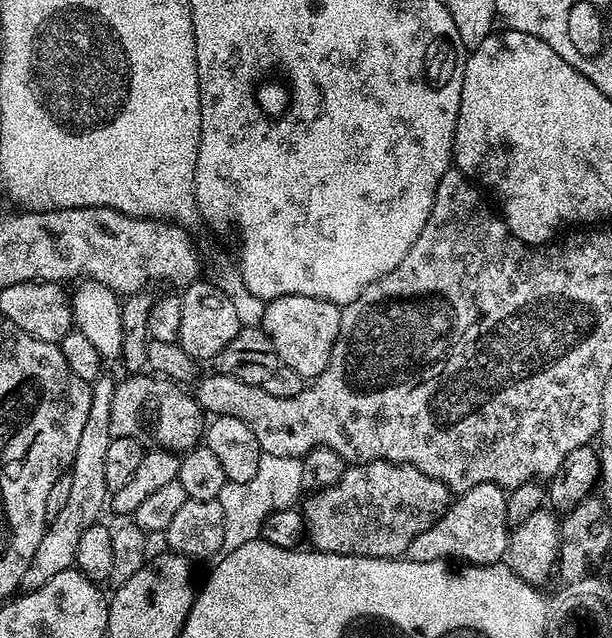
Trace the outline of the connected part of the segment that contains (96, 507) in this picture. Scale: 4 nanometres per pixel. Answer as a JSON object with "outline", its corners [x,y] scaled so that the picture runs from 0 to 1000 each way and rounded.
{"outline":[[[167,589],[149,600],[147,652],[134,669],[134,683],[127,690],[127,708],[121,708],[121,721],[114,732],[118,757],[108,792],[101,803],[83,807],[78,828],[72,834],[69,853],[62,853],[62,865],[56,865],[56,878],[49,878],[49,890],[42,890],[42,903],[36,903],[33,925],[44,928],[69,922],[95,897],[119,892],[127,865],[127,846],[134,846],[134,834],[141,828],[158,823],[165,817],[163,804],[180,781],[180,770],[173,765],[172,723],[173,707],[183,694],[183,672],[180,671],[180,633],[186,633],[190,599]]]}

